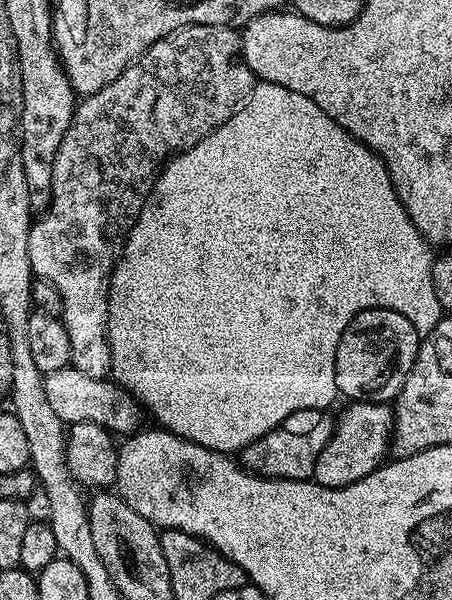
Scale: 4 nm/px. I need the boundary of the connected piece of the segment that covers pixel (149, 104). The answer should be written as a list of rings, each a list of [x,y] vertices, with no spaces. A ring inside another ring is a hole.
[[[188,25],[168,33],[160,41],[153,43],[139,59],[134,60],[112,81],[112,85],[104,85],[100,93],[85,96],[75,106],[74,116],[68,125],[68,133],[64,133],[64,141],[60,141],[60,149],[56,153],[56,161],[52,165],[52,189],[50,190],[50,204],[41,212],[42,215],[33,220],[28,233],[28,261],[31,272],[35,276],[47,279],[55,287],[62,298],[62,309],[60,318],[64,329],[68,331],[68,345],[70,346],[69,366],[75,367],[88,377],[105,379],[111,374],[110,370],[110,342],[108,341],[108,289],[110,288],[110,275],[114,271],[114,264],[117,263],[119,255],[122,254],[122,247],[126,243],[126,236],[130,234],[130,227],[136,221],[144,201],[154,188],[154,180],[158,178],[159,171],[174,158],[180,151],[192,149],[208,133],[212,133],[232,113],[242,108],[246,98],[256,86],[256,77],[248,69],[248,65],[240,54],[240,35],[235,28],[228,25]]]

